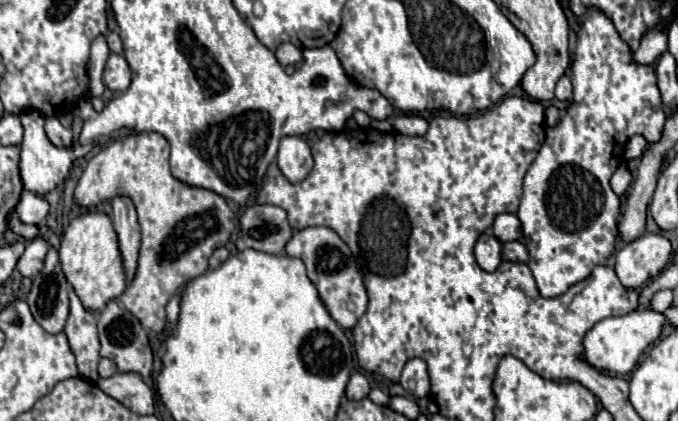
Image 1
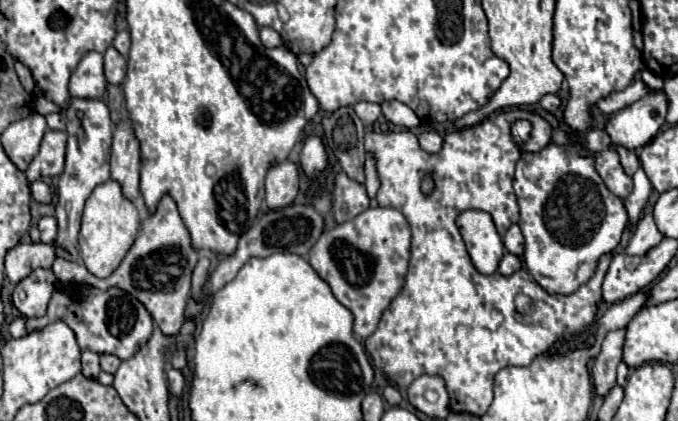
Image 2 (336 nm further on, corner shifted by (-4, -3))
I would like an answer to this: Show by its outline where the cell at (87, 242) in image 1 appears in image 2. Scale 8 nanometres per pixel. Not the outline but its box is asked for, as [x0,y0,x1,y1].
[78,180,140,278]

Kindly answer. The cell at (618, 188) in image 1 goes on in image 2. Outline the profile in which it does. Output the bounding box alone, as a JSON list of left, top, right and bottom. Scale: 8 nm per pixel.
[612,146,640,176]

